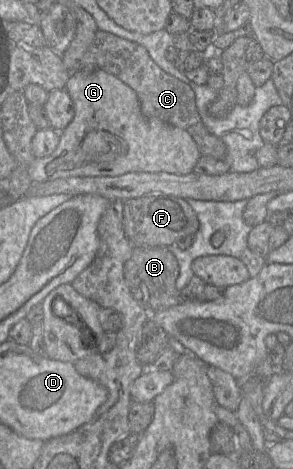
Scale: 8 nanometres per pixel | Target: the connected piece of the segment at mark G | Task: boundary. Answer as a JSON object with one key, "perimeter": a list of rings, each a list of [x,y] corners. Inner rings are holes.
{"perimeter":[[[93,70],[93,71],[74,71],[71,75],[64,88],[70,95],[74,103],[74,117],[69,125],[63,129],[60,134],[60,141],[57,148],[53,153],[46,157],[35,158],[29,167],[29,176],[32,182],[45,182],[50,179],[68,178],[68,177],[95,177],[95,176],[120,176],[130,172],[165,172],[176,175],[186,175],[194,171],[194,167],[198,162],[201,154],[197,148],[196,143],[188,132],[181,128],[167,124],[165,122],[149,119],[145,117],[141,111],[140,103],[136,92],[128,85],[123,83],[117,77],[106,73],[104,70]]]}

